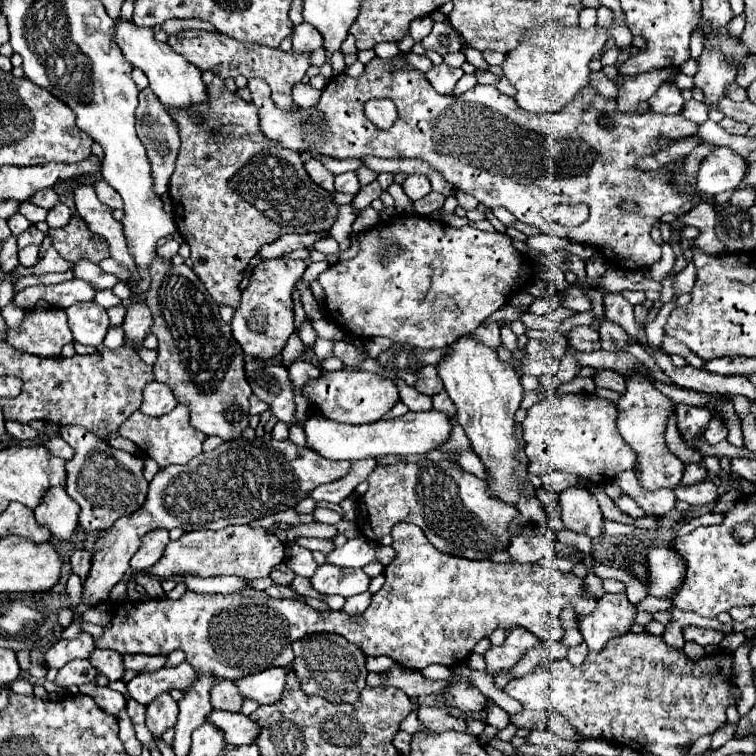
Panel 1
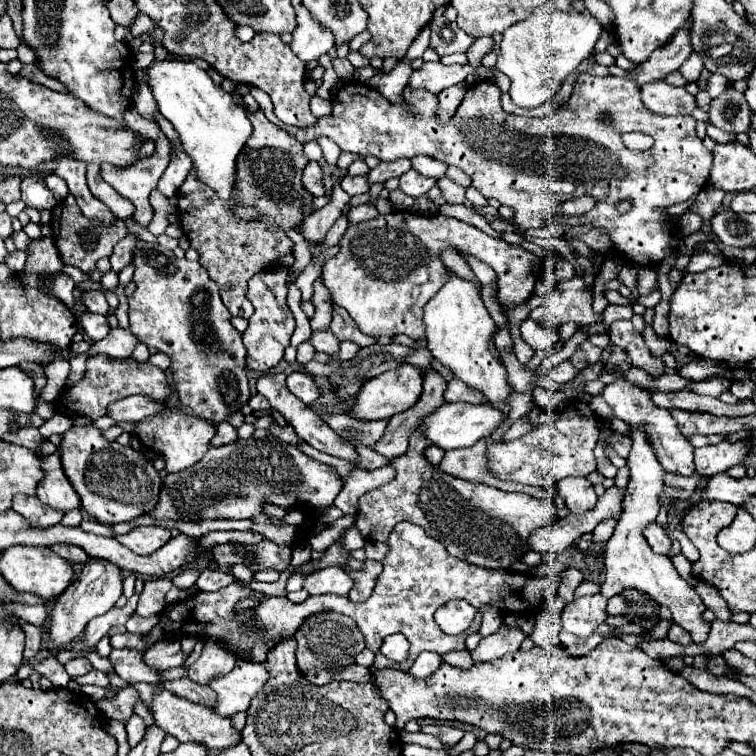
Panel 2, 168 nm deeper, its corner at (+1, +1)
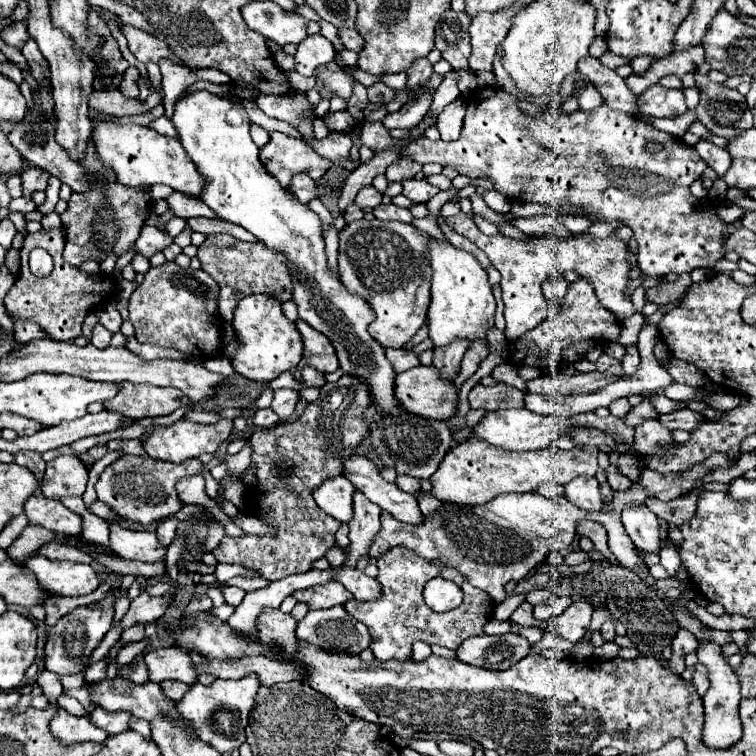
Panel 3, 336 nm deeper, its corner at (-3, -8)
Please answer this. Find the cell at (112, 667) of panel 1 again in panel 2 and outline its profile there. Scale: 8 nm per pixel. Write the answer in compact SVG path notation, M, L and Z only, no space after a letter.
M112 650L110 660L116 668L116 674L124 678L126 682L148 682L148 684L158 684L160 680L160 670L148 666L144 662L144 652L142 650Z

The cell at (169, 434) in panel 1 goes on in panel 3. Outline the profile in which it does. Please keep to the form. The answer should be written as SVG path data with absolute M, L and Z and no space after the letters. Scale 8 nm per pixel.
M180 419L172 427L150 427L148 429L150 435L142 435L142 445L150 457L182 465L182 463L186 463L202 453L214 453L220 447L220 443L230 437L232 427L234 425L230 419L222 419L214 425L198 425L198 423L190 423L190 421Z

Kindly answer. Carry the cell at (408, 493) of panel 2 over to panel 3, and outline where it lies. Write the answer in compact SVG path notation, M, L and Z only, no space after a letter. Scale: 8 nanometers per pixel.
M508 493L498 495L486 505L468 507L468 505L456 505L456 503L442 503L440 509L424 517L420 525L410 525L394 519L388 515L388 511L382 511L380 521L382 527L372 543L372 557L382 557L390 547L406 545L408 549L416 551L428 561L440 561L446 565L456 565L460 573L464 573L476 587L488 591L492 601L500 605L508 593L504 591L504 585L508 581L520 581L524 579L538 563L542 563L550 553L568 549L576 535L576 523L580 519L594 519L606 527L610 533L610 551L612 555L630 571L640 573L644 563L636 555L632 541L628 539L620 519L612 519L612 515L600 515L600 513L586 513L580 511L574 503L570 503L566 497L558 499L546 499L538 493L522 495L522 493Z

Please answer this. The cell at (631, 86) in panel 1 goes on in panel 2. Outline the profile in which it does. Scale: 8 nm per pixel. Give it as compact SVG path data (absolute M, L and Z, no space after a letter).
M688 22L676 32L676 38L668 42L668 46L660 46L648 62L642 62L634 70L630 70L630 80L634 80L638 86L648 82L664 80L666 74L678 70L682 62L692 54L692 44L688 42Z

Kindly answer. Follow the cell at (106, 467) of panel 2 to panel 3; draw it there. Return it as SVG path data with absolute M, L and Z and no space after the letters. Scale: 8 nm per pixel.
M124 455L102 471L96 483L96 493L98 499L116 513L118 519L126 519L138 525L150 525L160 519L168 519L180 511L182 501L176 493L176 481L180 477L200 475L202 469L204 465L200 465L198 459L192 459L192 463L184 463L184 467L176 467L168 461L160 461L152 457Z

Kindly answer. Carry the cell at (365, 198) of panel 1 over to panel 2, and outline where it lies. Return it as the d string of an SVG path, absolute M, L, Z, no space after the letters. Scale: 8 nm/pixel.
M392 160L392 162L380 162L376 168L370 170L370 174L367 175L370 184L374 182L386 182L388 178L398 178L402 176L404 172L408 172L412 166L410 166L410 160Z

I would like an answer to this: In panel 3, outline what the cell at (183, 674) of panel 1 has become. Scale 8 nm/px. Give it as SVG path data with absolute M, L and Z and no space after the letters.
M96 707L94 713L90 713L92 723L102 727L108 735L118 735L122 731L128 731L128 721L132 715L128 711L106 711L102 707Z

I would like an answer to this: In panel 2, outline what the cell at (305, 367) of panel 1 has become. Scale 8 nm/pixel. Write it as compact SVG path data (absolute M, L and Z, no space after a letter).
M292 372L288 376L286 384L288 384L288 390L296 398L300 398L304 404L310 404L320 396L320 392L318 392L318 388L314 384L314 378L310 374L306 374L306 372Z

